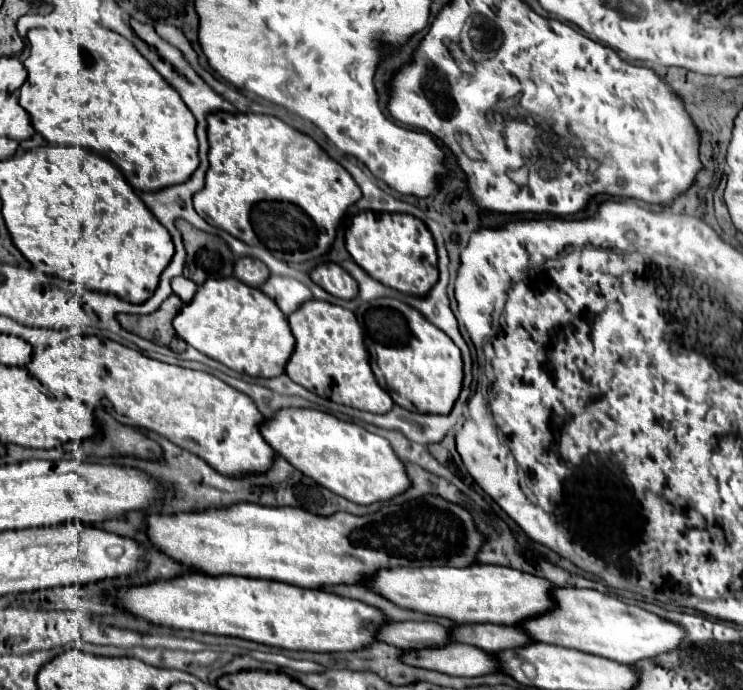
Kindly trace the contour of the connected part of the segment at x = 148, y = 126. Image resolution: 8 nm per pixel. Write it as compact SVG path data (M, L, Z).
M92 24L88 32L58 32L58 30L32 28L28 32L28 40L30 40L30 56L24 60L24 68L28 70L28 78L20 88L20 106L32 116L32 126L46 138L46 145L44 146L82 146L82 148L88 148L88 150L94 150L100 156L104 156L106 160L110 160L116 168L120 168L126 182L136 192L162 190L162 188L168 188L168 186L174 186L174 184L182 184L194 174L194 170L198 168L198 162L200 162L198 160L198 140L196 140L196 132L194 132L196 120L192 118L192 112L184 106L184 100L180 98L180 94L176 94L176 90L172 90L172 86L168 86L168 82L164 82L164 78L132 46L132 42L128 42L120 34L108 30L100 24Z

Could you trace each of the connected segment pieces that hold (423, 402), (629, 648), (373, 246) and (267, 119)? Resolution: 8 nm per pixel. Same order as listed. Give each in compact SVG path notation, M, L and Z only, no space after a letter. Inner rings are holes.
M394 298L362 302L356 310L356 318L360 318L360 326L364 330L364 344L370 354L372 372L378 384L392 396L392 400L412 412L448 414L462 390L462 356L458 346L440 328L430 324L418 310Z
M556 588L554 598L558 606L552 612L546 612L520 624L524 630L528 630L528 634L532 634L532 638L536 638L536 642L574 648L622 664L634 664L644 658L656 658L660 654L668 654L680 648L680 644L688 636L682 626L598 590Z
M354 214L350 218L350 226L346 228L346 250L374 280L404 294L424 296L438 280L438 254L434 238L426 224L410 214Z
M212 112L206 116L208 120L208 142L210 142L210 150L208 150L208 158L210 158L210 168L206 172L206 186L194 194L194 208L196 212L212 226L218 226L226 232L230 232L232 236L240 238L242 242L250 244L250 246L258 246L264 244L268 246L270 250L280 250L280 252L304 252L304 256L298 256L296 262L306 262L306 260L312 260L312 258L318 258L322 254L326 254L336 238L336 230L338 230L338 224L342 220L342 216L346 214L346 210L356 204L360 200L360 188L356 186L356 182L352 182L352 176L336 162L332 160L310 136L290 128L288 124L284 124L282 120L274 118L274 116L266 116L266 114L252 114L252 112L246 112L246 114L228 114L228 112Z

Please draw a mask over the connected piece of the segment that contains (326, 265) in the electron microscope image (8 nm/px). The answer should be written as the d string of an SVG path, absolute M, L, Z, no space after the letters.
M322 262L310 272L310 278L336 298L354 300L358 296L358 282L336 262Z

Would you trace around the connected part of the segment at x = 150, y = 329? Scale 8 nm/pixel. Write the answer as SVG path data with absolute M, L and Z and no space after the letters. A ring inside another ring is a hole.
M172 294L170 298L164 300L164 304L156 312L152 312L148 316L118 314L118 322L124 326L124 330L134 332L140 338L152 340L160 346L168 346L174 352L184 352L186 342L180 336L176 336L176 330L172 326L172 320L180 312L182 306L184 306L184 302L180 300L180 296Z

